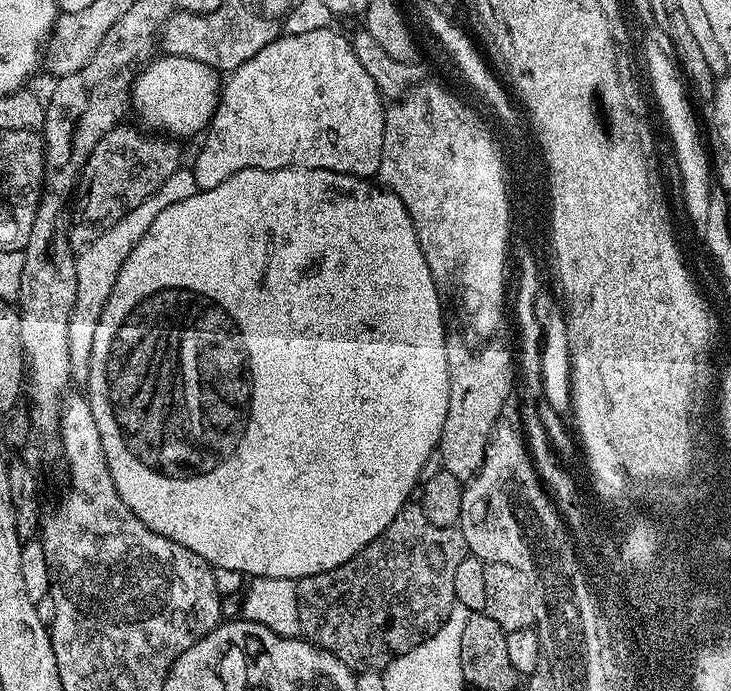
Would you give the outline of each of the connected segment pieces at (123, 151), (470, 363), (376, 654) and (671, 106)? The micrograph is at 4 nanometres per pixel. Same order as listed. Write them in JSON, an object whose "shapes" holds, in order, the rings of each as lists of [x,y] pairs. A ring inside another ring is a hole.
{"shapes":[[[[124,127],[111,128],[98,146],[94,146],[86,166],[80,171],[80,179],[74,189],[74,203],[70,208],[70,223],[66,228],[68,241],[73,246],[90,243],[114,226],[118,218],[126,218],[134,206],[150,198],[150,194],[154,194],[154,190],[158,190],[158,186],[162,186],[162,182],[182,166],[180,148],[176,145],[179,143],[175,139],[164,139],[139,127]]],[[[488,344],[477,352],[471,352],[468,348],[460,348],[449,351],[448,354],[448,377],[450,378],[450,402],[446,410],[446,426],[440,435],[438,445],[438,460],[442,463],[443,471],[454,474],[461,482],[467,482],[480,473],[480,467],[484,465],[484,455],[488,438],[492,435],[493,428],[501,419],[500,411],[504,403],[514,392],[514,352],[504,344]]],[[[407,503],[394,522],[390,522],[374,542],[354,554],[354,558],[336,568],[302,576],[296,581],[300,631],[311,643],[332,652],[357,674],[383,670],[396,656],[414,650],[414,646],[423,640],[429,640],[448,621],[450,610],[457,603],[454,570],[458,570],[461,559],[462,544],[453,529],[434,526],[420,505]]],[[[652,44],[648,46],[647,60],[650,60],[650,68],[646,71],[646,74],[648,78],[651,78],[650,84],[652,86],[652,92],[662,120],[666,124],[666,130],[675,152],[676,166],[684,194],[682,198],[684,208],[693,226],[696,228],[696,231],[702,232],[706,226],[712,179],[710,179],[708,154],[702,144],[702,138],[698,134],[696,116],[686,94],[687,87],[682,78],[674,80],[674,74],[672,74],[672,70],[670,70],[668,60],[666,60],[666,58],[662,56],[662,52],[660,52],[656,46],[652,46]]]]}

